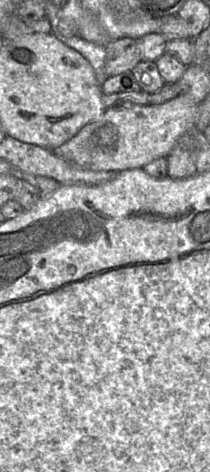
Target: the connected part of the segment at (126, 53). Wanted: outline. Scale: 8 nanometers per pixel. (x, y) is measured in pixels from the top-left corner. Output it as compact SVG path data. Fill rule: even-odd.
M120 38L111 41L106 45L105 52L104 73L107 77L131 71L141 62L138 39Z

